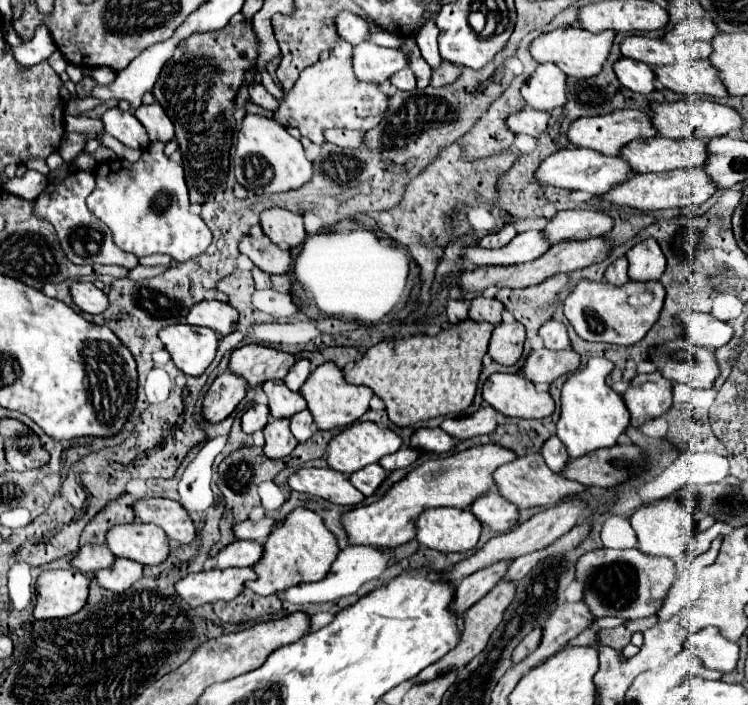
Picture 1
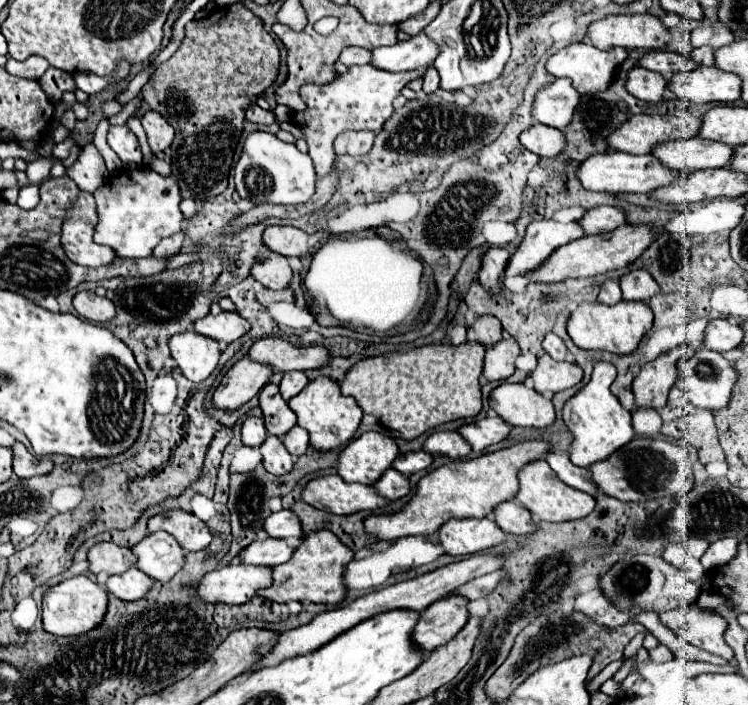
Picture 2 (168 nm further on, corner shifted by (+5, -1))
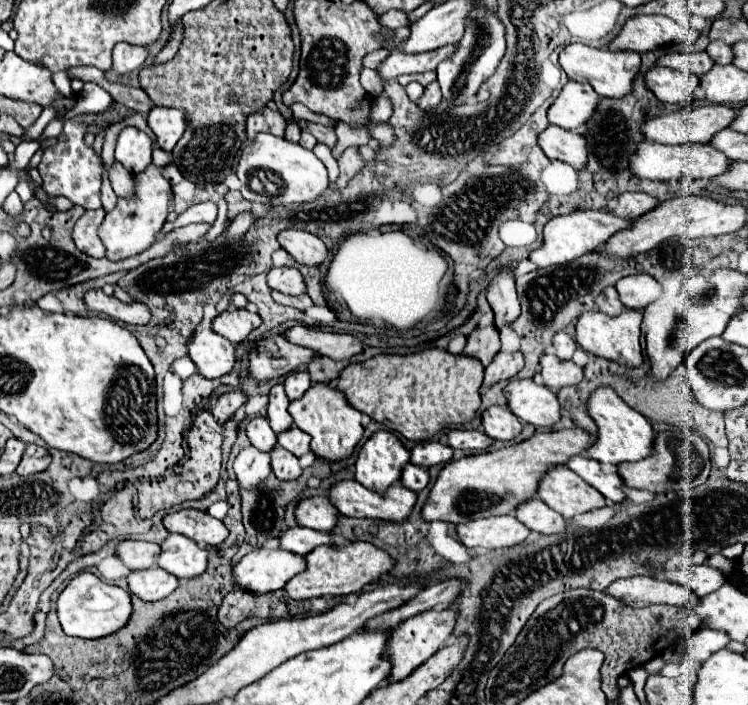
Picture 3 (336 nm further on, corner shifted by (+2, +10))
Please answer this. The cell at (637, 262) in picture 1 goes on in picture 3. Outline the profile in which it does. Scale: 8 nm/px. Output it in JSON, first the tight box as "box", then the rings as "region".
{"box":[616,274,662,310],"region":[[[648,274],[626,276],[616,282],[616,290],[624,308],[630,308],[630,310],[644,310],[662,292],[660,284]]]}

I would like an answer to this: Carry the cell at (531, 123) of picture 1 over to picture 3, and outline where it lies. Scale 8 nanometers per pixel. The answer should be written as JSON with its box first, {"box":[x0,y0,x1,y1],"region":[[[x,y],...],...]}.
{"box":[538,126,586,170],"region":[[[548,126],[538,136],[538,144],[544,150],[544,154],[552,160],[566,162],[574,170],[582,170],[586,166],[586,140],[576,132],[562,130],[558,126]]]}

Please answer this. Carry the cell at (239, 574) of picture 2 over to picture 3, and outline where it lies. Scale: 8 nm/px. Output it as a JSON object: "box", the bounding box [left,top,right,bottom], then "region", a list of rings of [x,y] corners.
{"box":[234,548,306,594],"region":[[[256,548],[234,566],[234,582],[254,594],[282,590],[290,578],[306,570],[304,556],[286,550]]]}

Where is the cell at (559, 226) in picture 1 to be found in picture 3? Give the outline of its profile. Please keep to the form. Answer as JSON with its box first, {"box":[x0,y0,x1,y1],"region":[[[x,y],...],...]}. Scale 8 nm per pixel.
{"box":[612,192,660,220],"region":[[[626,192],[626,194],[618,196],[618,206],[612,210],[612,214],[622,216],[622,218],[630,218],[630,220],[636,220],[638,216],[644,216],[646,212],[654,210],[658,202],[660,200],[656,196],[650,196],[650,194]]]}

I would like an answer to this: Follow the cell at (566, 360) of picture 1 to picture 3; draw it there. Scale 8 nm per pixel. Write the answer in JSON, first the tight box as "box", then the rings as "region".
{"box":[540,354,582,392],"region":[[[544,354],[540,360],[542,366],[542,378],[544,384],[552,390],[558,392],[564,386],[574,386],[582,380],[582,368],[578,368],[574,362],[566,362],[566,360],[558,360],[558,356],[554,354]]]}

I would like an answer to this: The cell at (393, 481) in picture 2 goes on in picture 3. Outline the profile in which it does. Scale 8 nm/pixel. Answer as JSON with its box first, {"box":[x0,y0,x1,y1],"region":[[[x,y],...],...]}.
{"box":[400,464,428,492],"region":[[[406,464],[400,482],[402,482],[406,488],[410,488],[410,490],[420,492],[420,490],[424,490],[426,484],[428,484],[428,470],[424,470],[424,468],[420,468],[420,466],[414,466],[414,464]]]}

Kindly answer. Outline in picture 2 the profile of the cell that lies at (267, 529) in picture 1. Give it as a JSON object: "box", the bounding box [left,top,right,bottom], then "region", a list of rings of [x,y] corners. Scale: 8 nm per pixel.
{"box":[263,509,301,539],"region":[[[283,509],[279,513],[271,513],[265,521],[263,521],[263,531],[269,537],[279,537],[279,539],[289,539],[289,537],[301,537],[301,523],[295,517],[295,513]]]}

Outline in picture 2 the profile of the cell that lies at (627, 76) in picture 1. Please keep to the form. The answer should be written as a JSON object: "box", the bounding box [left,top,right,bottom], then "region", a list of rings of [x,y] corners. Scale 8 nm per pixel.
{"box":[625,67,667,101],"region":[[[633,67],[627,73],[627,83],[625,83],[627,91],[643,101],[661,101],[663,99],[663,91],[667,87],[667,81],[663,75],[657,75],[653,71],[647,71],[643,67]]]}

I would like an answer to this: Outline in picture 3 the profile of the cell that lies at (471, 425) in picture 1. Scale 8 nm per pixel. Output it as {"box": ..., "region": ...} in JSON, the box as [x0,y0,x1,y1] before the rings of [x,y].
{"box":[482,406,522,442],"region":[[[490,406],[484,410],[482,426],[490,438],[504,442],[514,440],[522,430],[522,422],[508,410],[508,406]]]}

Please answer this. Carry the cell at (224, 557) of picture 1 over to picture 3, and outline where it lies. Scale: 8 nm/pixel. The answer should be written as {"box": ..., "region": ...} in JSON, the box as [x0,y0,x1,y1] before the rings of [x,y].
{"box":[280,526,336,556],"region":[[[302,526],[290,528],[290,530],[280,534],[280,548],[296,552],[296,554],[304,554],[304,556],[308,552],[312,552],[316,546],[322,546],[322,544],[336,546],[336,542],[332,540],[330,534],[310,530],[310,528],[302,528]]]}

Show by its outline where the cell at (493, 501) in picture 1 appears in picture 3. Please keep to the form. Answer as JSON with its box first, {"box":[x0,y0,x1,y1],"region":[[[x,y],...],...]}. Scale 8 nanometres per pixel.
{"box":[516,500,566,534],"region":[[[528,500],[516,510],[516,518],[530,530],[540,532],[540,534],[554,534],[554,532],[564,532],[566,530],[566,520],[548,508],[542,500]]]}

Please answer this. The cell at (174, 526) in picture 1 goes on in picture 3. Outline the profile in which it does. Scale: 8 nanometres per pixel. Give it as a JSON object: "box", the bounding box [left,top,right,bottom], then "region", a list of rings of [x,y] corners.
{"box":[164,508,228,546],"region":[[[192,508],[166,514],[164,526],[168,532],[176,532],[186,538],[192,538],[200,546],[218,546],[228,536],[228,528],[220,520],[212,518],[208,512],[200,512]]]}

